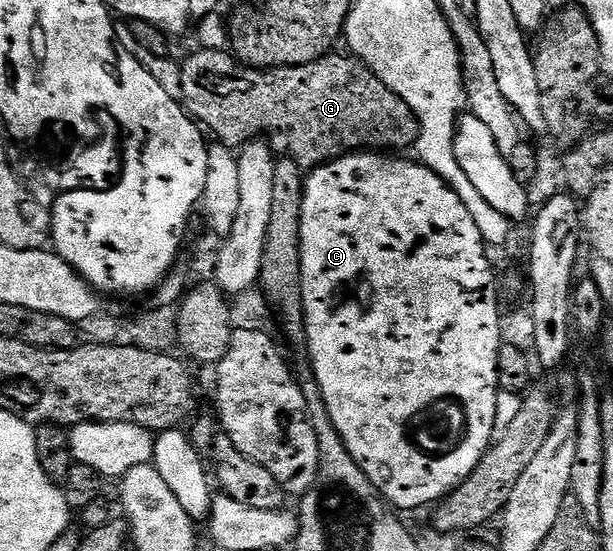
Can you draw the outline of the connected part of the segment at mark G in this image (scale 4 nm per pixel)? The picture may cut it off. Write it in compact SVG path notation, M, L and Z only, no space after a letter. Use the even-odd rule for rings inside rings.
M198 49L196 53L180 63L183 88L179 101L186 114L210 135L213 133L220 145L240 148L251 136L264 136L273 147L274 155L290 158L302 168L312 168L332 158L341 158L347 152L405 152L416 143L417 117L403 99L395 96L395 92L356 56L330 52L311 64L259 70L242 66L225 50Z

